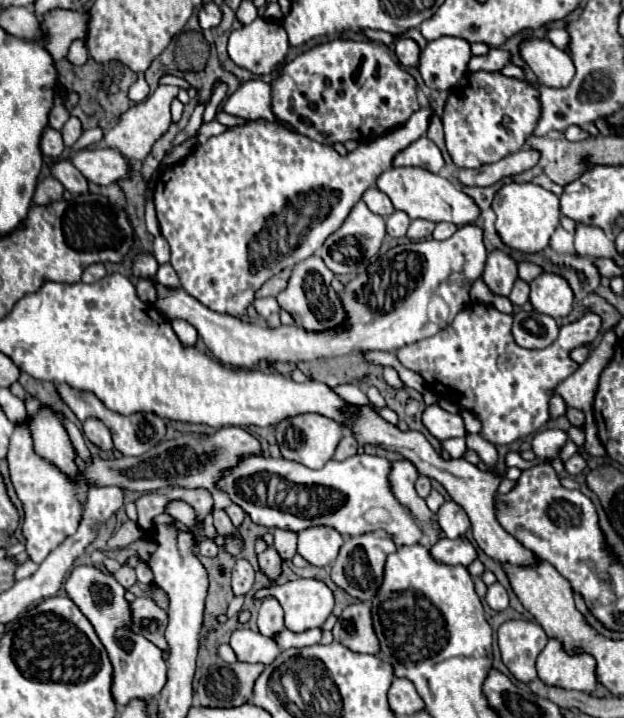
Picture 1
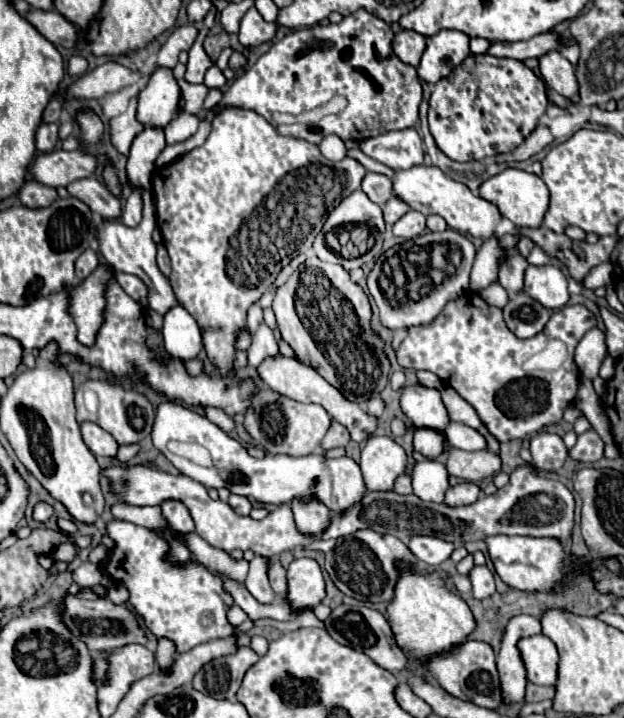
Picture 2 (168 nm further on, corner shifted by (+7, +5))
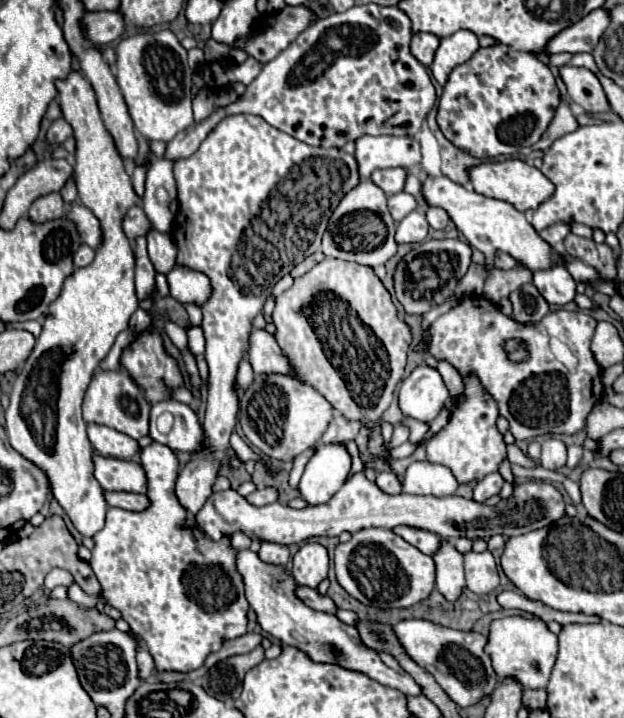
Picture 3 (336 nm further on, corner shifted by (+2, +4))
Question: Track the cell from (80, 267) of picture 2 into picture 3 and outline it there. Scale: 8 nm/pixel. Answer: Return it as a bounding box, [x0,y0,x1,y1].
[74,244,96,268]

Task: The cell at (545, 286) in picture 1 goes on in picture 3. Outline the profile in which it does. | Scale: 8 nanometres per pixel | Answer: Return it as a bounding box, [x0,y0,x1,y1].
[534,264,576,306]

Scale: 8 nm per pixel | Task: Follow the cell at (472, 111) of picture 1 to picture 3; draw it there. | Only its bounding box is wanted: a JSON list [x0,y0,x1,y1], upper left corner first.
[436,44,558,158]

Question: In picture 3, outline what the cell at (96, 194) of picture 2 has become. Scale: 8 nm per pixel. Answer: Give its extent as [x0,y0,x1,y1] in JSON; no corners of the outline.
[122,206,150,240]

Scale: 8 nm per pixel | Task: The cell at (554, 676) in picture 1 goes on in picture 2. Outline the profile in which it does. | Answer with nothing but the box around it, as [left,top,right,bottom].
[519,633,557,685]

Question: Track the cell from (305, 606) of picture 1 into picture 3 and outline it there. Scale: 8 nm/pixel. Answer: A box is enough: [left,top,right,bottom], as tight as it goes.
[292,544,328,588]

